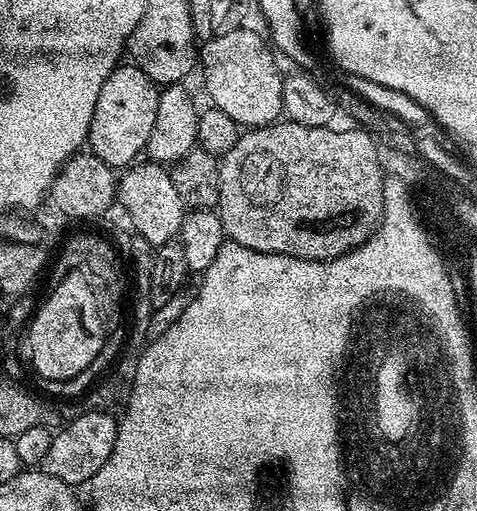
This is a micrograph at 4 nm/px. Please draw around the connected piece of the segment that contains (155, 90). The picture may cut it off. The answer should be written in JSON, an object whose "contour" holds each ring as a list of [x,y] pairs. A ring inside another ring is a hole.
{"contour":[[[135,63],[117,65],[106,83],[102,83],[102,91],[98,91],[98,103],[94,107],[94,119],[90,119],[86,142],[91,153],[116,171],[133,164],[147,147],[154,119],[158,116],[160,92],[156,82],[150,80]]]}

